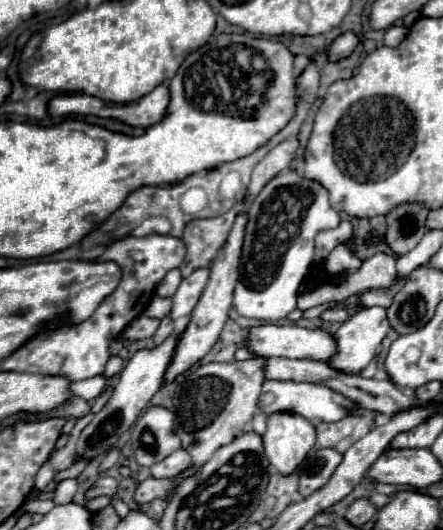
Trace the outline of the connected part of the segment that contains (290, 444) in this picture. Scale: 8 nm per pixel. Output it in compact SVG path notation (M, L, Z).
M273 413L263 445L271 467L279 475L293 475L315 445L315 427L295 413Z

